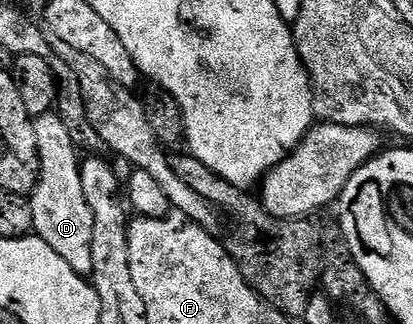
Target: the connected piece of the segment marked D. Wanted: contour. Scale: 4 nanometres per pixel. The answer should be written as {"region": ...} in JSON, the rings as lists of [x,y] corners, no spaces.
{"region":[[[57,112],[41,115],[34,123],[36,132],[36,148],[40,156],[40,172],[38,183],[34,185],[34,193],[29,195],[34,221],[33,233],[60,256],[60,260],[67,262],[78,274],[89,276],[92,272],[92,211],[88,208],[88,200],[84,200],[84,188],[80,185],[80,151],[74,145],[72,136],[68,136],[68,128],[60,120]]]}

